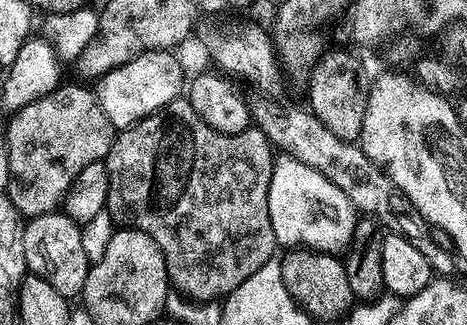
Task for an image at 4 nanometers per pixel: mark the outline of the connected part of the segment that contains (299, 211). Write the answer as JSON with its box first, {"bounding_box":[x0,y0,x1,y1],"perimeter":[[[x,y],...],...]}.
{"bounding_box":[267,154,359,253],"perimeter":[[[288,154],[278,155],[273,161],[267,210],[271,214],[271,230],[275,230],[277,243],[285,250],[307,247],[317,252],[344,253],[359,219],[347,194],[331,178]]]}

